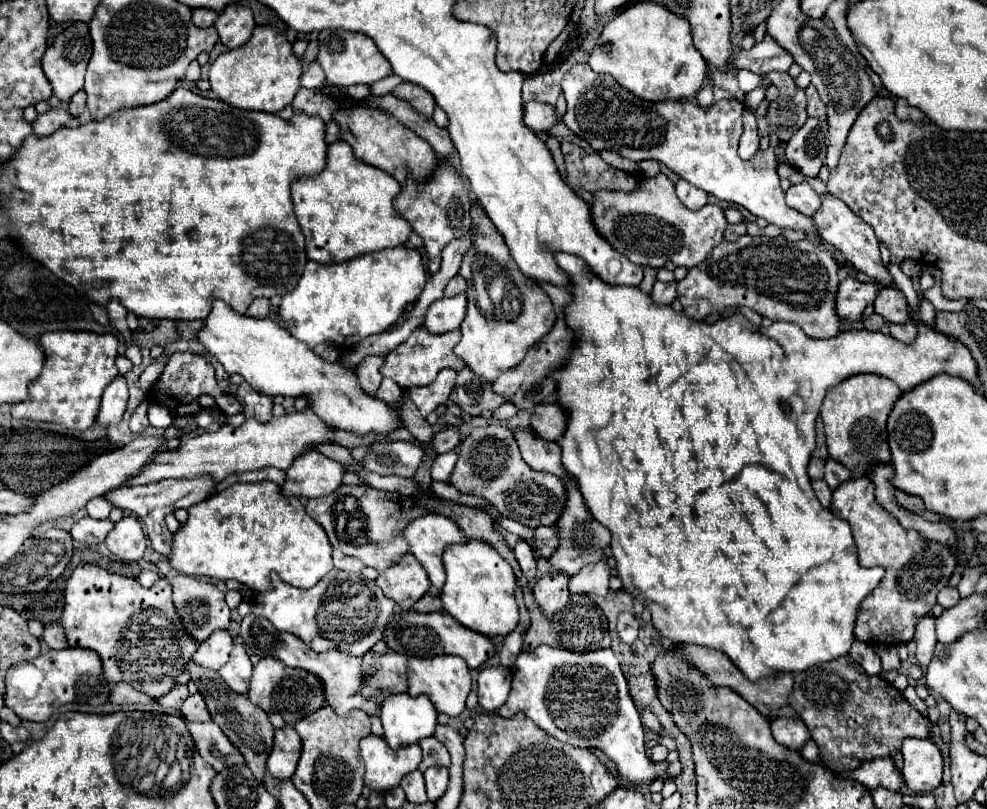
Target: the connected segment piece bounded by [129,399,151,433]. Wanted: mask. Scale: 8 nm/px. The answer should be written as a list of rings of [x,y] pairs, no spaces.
[[[145,399],[145,401],[135,409],[135,413],[131,415],[131,419],[129,419],[129,429],[131,429],[133,433],[141,433],[141,431],[137,431],[137,427],[149,427],[149,421],[147,421],[147,409],[149,409],[149,405],[151,405],[151,401]]]

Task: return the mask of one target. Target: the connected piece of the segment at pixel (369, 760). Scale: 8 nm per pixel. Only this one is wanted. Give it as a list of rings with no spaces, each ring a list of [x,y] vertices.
[[[367,735],[361,739],[361,757],[365,763],[365,785],[373,791],[389,791],[421,763],[421,747],[409,745],[393,751],[383,737]]]

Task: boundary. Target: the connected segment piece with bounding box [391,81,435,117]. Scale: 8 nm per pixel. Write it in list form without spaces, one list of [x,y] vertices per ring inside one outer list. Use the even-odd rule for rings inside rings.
[[[403,81],[399,83],[393,91],[391,91],[397,99],[405,99],[407,103],[411,103],[419,113],[423,113],[425,117],[431,117],[433,115],[433,109],[435,109],[435,99],[421,87],[409,83],[409,81]]]

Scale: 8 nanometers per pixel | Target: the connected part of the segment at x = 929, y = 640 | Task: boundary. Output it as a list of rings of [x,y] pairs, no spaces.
[[[929,613],[929,615],[923,615],[919,621],[917,621],[917,627],[915,627],[915,643],[917,643],[917,663],[921,665],[921,669],[925,671],[929,661],[933,659],[933,651],[935,651],[935,645],[937,645],[937,639],[935,639],[935,617]]]

